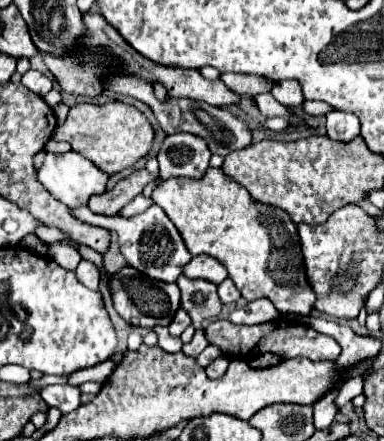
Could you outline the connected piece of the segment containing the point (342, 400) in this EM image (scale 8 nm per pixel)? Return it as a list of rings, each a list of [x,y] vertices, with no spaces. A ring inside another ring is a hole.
[[[351,378],[349,382],[345,382],[345,384],[341,386],[339,396],[335,398],[337,406],[341,408],[341,406],[347,404],[351,398],[355,398],[357,394],[361,394],[361,390],[363,390],[363,380],[361,380],[361,378]]]

